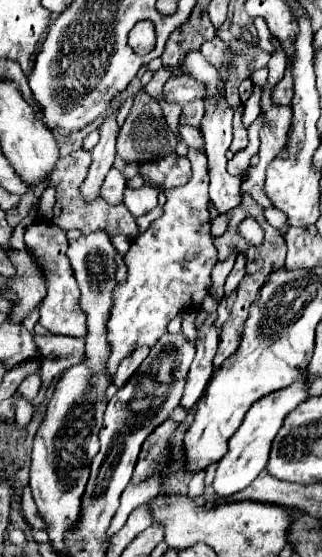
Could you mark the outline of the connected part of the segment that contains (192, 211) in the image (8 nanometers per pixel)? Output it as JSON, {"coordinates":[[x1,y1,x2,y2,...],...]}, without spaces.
{"coordinates":[[189,147,187,159,191,161,191,179,177,189,165,191,167,203,163,205,163,215,155,219,143,235,131,241,131,247,123,257,127,265,127,281,113,289,111,319,107,323,107,343,111,349,105,365,111,383,105,391,107,401,117,393,113,377,119,363,141,345,153,347,159,337,167,333,167,323,181,309,193,309,193,305,199,309,203,305,211,287,211,269,217,263,217,249,209,233,207,159,205,153,195,147]]}

